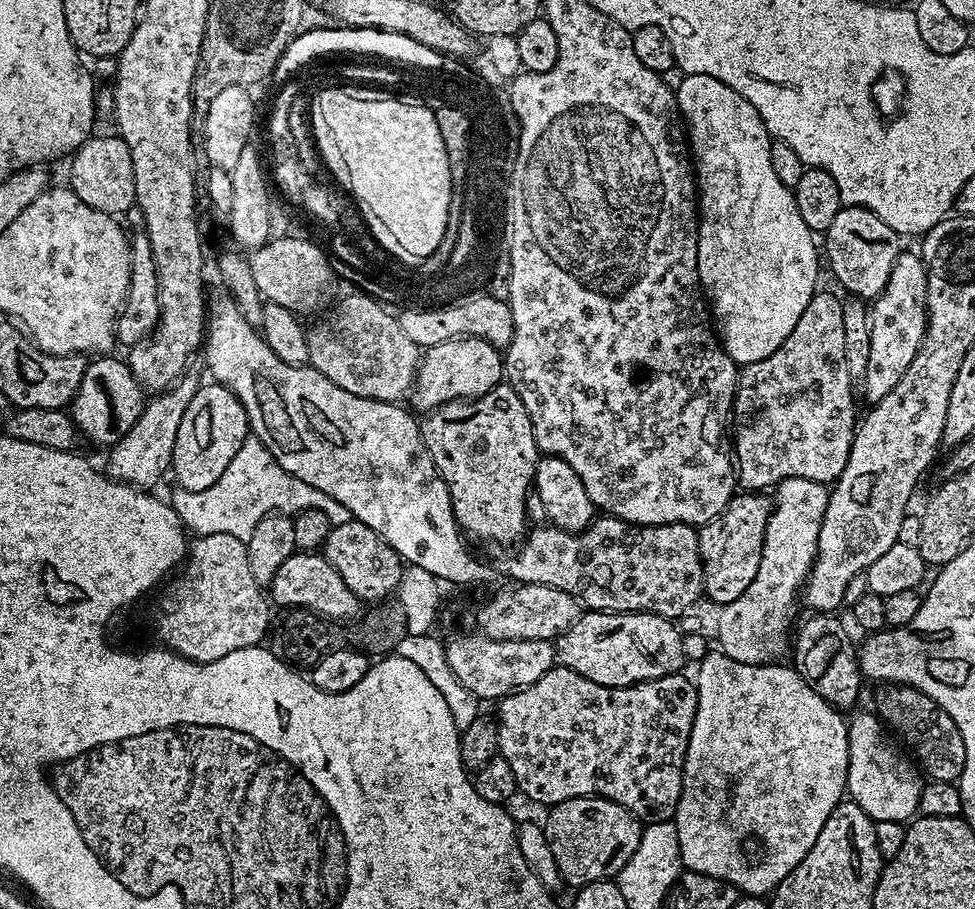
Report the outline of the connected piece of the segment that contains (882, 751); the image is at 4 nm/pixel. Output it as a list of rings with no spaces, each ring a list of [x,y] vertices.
[[[855,711],[847,723],[847,793],[874,822],[909,821],[919,809],[923,777],[905,751],[886,736],[883,721],[873,711],[860,711]]]

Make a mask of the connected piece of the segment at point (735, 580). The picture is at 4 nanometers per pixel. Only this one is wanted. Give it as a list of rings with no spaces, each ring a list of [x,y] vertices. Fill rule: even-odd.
[[[744,490],[732,497],[726,510],[722,514],[718,514],[718,518],[699,525],[698,550],[704,567],[704,596],[712,599],[716,606],[729,604],[734,599],[741,597],[742,592],[746,590],[750,582],[753,582],[763,556],[763,538],[772,512],[773,501],[767,495],[756,490]]]

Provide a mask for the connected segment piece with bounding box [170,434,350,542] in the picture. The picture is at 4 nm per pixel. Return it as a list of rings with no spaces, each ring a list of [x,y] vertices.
[[[251,434],[242,442],[238,454],[230,458],[226,474],[222,474],[214,486],[197,492],[179,486],[173,489],[170,495],[172,508],[180,516],[185,529],[196,536],[234,534],[234,538],[246,542],[254,534],[254,526],[258,526],[258,522],[267,516],[295,514],[307,508],[322,510],[333,526],[350,518],[346,506],[334,502],[334,498],[322,494],[322,490],[314,490],[314,486],[302,482],[302,478],[294,478],[294,474],[282,470],[267,446]]]

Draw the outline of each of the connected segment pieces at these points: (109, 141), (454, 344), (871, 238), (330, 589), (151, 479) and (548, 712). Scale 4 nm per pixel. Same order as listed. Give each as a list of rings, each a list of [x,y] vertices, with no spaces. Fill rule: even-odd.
[[[93,135],[76,153],[73,153],[68,184],[72,191],[78,194],[79,200],[86,202],[88,206],[102,210],[103,213],[122,216],[122,213],[135,207],[136,183],[132,151],[123,139],[112,136]]]
[[[465,336],[442,342],[427,349],[410,393],[411,407],[417,413],[427,414],[444,404],[471,402],[477,396],[494,390],[505,379],[504,358],[501,349],[495,348],[477,336]]]
[[[847,206],[841,207],[839,214],[834,218],[834,222],[830,222],[828,231],[822,236],[823,251],[824,248],[828,251],[828,260],[826,256],[827,267],[828,264],[832,267],[837,282],[848,291],[848,294],[859,297],[865,302],[871,302],[882,294],[882,290],[890,278],[890,270],[894,270],[894,262],[901,254],[902,245],[900,244],[902,244],[901,237],[897,236],[894,230],[890,230],[890,226],[886,226],[886,222],[882,222],[882,218],[878,218],[865,208]]]
[[[295,551],[286,562],[276,571],[276,578],[270,585],[270,600],[273,605],[285,608],[308,608],[312,612],[319,612],[329,620],[348,622],[359,617],[362,612],[362,601],[356,596],[346,582],[342,582],[342,574],[330,566],[330,562],[323,554]]]
[[[189,370],[165,392],[155,395],[145,403],[142,414],[126,435],[121,436],[117,444],[111,445],[108,456],[107,475],[131,488],[141,490],[155,489],[155,484],[165,475],[169,475],[174,454],[174,438],[178,438],[178,426],[182,426],[182,418],[186,415],[186,406],[190,406],[190,398],[202,387],[202,380]]]
[[[554,666],[538,682],[534,682],[525,688],[519,688],[516,692],[509,692],[501,696],[498,701],[500,709],[494,713],[496,722],[496,746],[498,755],[510,762],[510,770],[514,770],[514,778],[519,795],[529,796],[536,804],[551,806],[560,804],[563,800],[578,798],[579,796],[601,796],[607,800],[618,802],[618,806],[626,806],[642,822],[654,820],[672,820],[676,815],[678,798],[682,794],[682,778],[684,777],[684,755],[688,749],[690,730],[694,726],[694,714],[698,710],[698,694],[695,683],[688,680],[684,674],[659,677],[656,680],[642,681],[639,684],[626,685],[624,688],[611,688],[599,685],[590,678],[583,677],[572,669]]]

